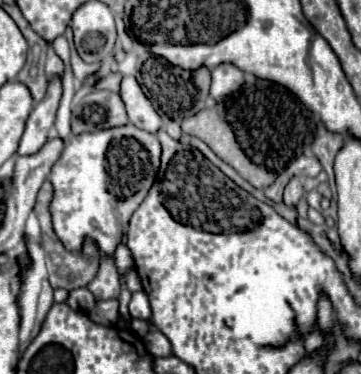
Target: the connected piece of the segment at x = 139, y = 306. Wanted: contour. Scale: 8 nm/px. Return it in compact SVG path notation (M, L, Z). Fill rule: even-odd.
M144 291L134 293L132 301L130 301L130 315L136 317L136 319L144 319L144 321L150 323L150 313L152 313L152 309L150 309L150 301L148 301L146 293Z

